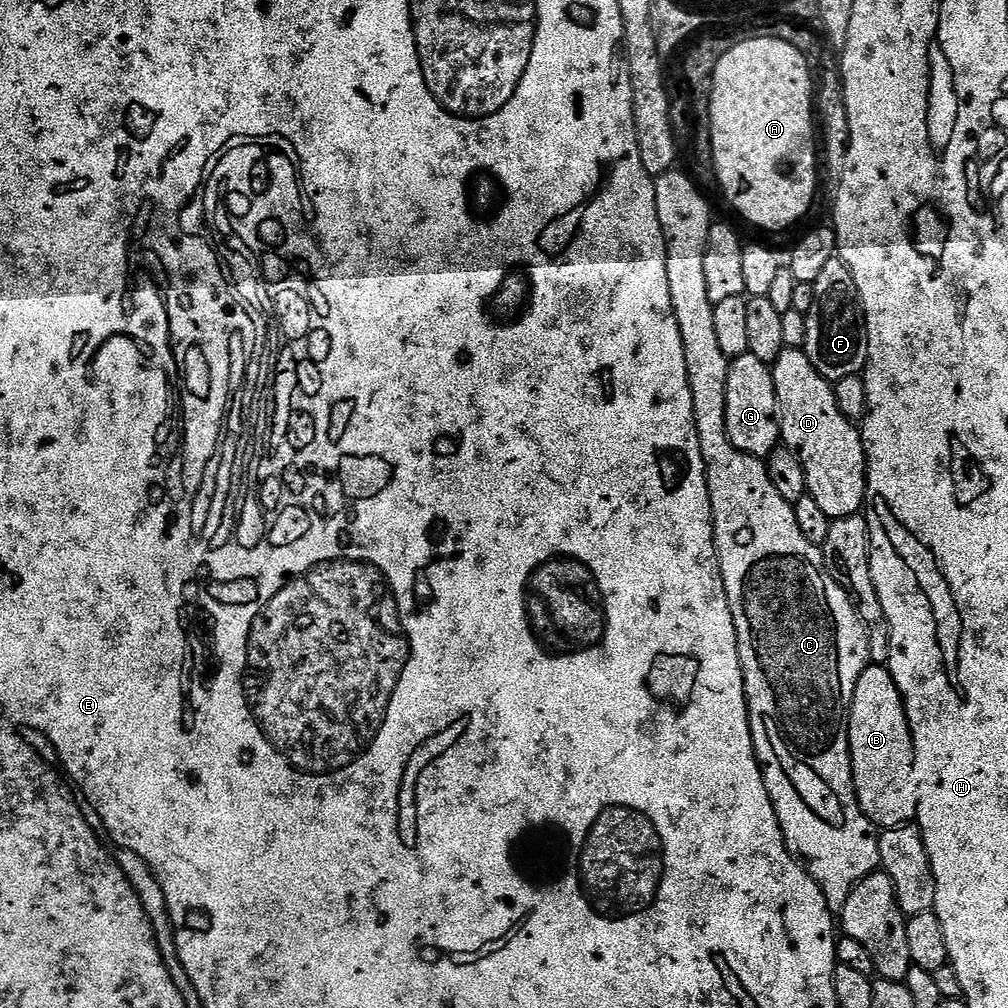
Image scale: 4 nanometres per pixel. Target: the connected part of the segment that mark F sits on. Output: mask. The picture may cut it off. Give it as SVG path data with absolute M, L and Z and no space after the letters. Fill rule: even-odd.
M833 258L823 267L822 274L813 284L813 294L813 306L803 321L804 353L810 358L814 370L829 382L859 377L868 365L868 329L864 326L858 286L843 260Z

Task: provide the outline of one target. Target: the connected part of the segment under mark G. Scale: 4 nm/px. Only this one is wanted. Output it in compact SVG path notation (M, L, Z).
M745 354L733 359L728 366L728 381L726 382L726 430L728 431L728 443L734 445L739 452L745 452L751 456L766 458L781 443L780 422L776 406L776 391L774 390L774 378L771 367L759 358Z

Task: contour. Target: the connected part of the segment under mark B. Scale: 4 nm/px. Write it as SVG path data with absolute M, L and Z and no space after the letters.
M869 663L867 668L862 670L858 682L854 686L852 703L848 705L848 714L846 717L848 726L848 752L852 755L852 784L856 788L856 797L860 803L860 809L871 818L873 824L881 829L899 828L902 824L915 821L916 819L916 781L912 779L912 732L908 729L908 715L904 712L904 698L900 695L898 686L894 682L892 675L888 673L887 667L883 663Z

